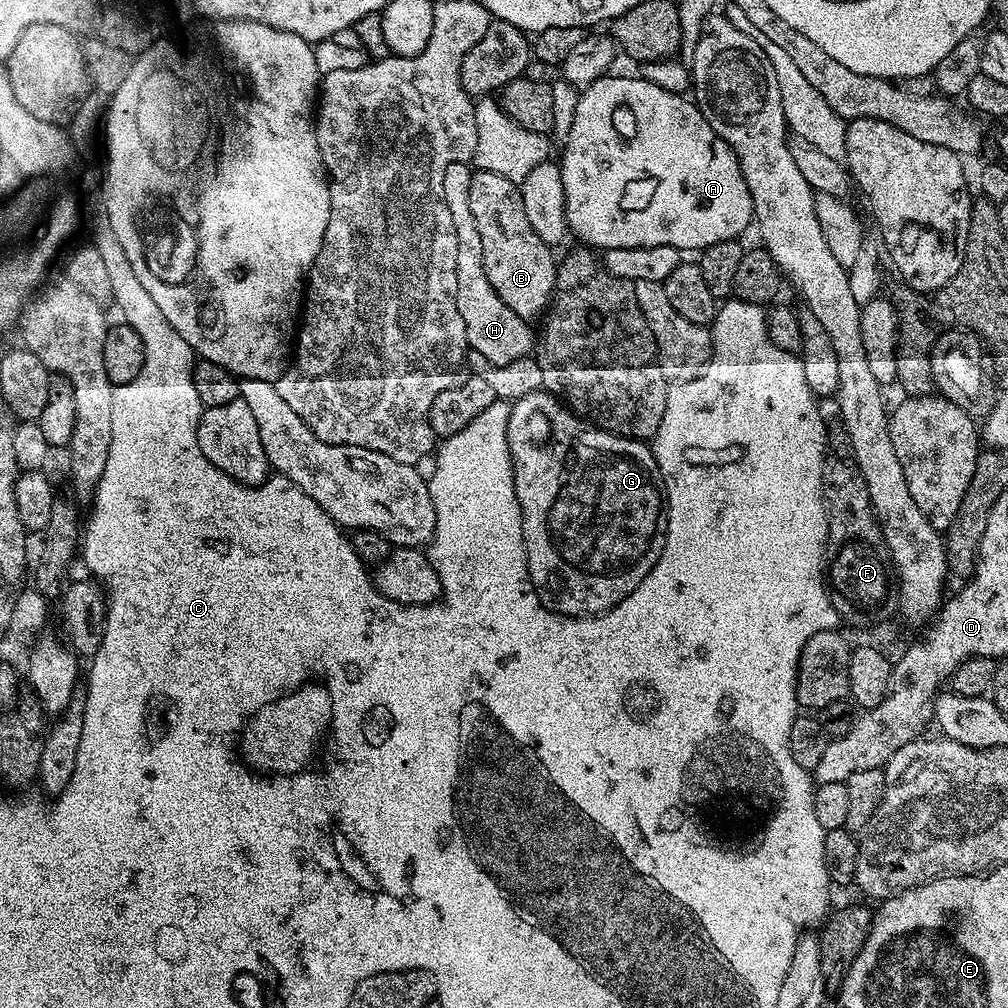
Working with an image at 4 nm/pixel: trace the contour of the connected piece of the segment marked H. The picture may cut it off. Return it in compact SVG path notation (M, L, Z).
M467 163L452 164L446 170L446 182L442 182L442 190L446 194L446 206L450 206L450 218L454 218L454 234L458 234L458 310L462 314L462 322L466 322L466 338L468 347L473 352L483 354L498 366L506 366L510 362L518 362L529 355L534 348L533 325L523 320L498 298L494 286L490 286L490 278L486 278L486 270L482 262L482 238L478 238L478 226L474 226L474 214L470 214L470 178L473 169Z

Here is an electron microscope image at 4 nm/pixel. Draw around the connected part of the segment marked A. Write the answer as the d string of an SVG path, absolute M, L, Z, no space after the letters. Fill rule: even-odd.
M607 74L601 76L599 80L593 82L593 84L584 88L579 93L580 101L578 102L577 109L574 113L574 124L570 128L570 134L567 139L563 141L564 146L564 158L559 159L560 173L562 174L562 186L564 187L564 193L566 194L566 218L568 219L568 226L573 237L577 236L577 241L583 242L585 245L591 246L596 250L607 250L610 248L645 248L646 246L674 246L681 250L687 250L687 248L696 248L695 250L703 250L714 246L718 242L726 242L727 240L735 240L743 237L743 232L747 230L748 224L753 223L754 217L752 214L752 195L750 190L746 186L746 178L742 178L742 170L740 169L740 163L738 158L734 154L734 150L728 143L723 140L716 131L710 126L710 122L706 122L706 118L701 114L700 109L696 107L695 103L687 95L671 93L670 90L664 90L661 86L656 85L654 82L650 82L643 78L636 78L631 80L628 76L614 76L614 74Z

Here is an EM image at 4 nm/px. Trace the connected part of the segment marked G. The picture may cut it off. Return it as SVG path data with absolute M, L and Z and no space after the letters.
M543 390L534 394L526 394L524 400L515 401L510 414L508 445L512 455L518 506L522 510L522 530L524 531L528 574L531 576L533 584L545 597L553 596L553 600L550 600L551 607L564 616L598 616L601 612L608 612L644 581L646 574L650 574L650 570L658 562L658 558L666 546L666 534L668 533L666 493L662 487L656 455L643 440L632 440L629 436L615 436L612 432L597 428L595 424L582 422L571 408L557 400L551 392Z

